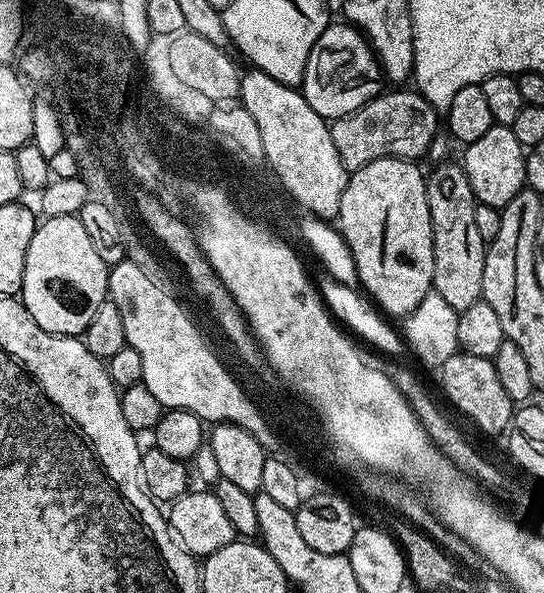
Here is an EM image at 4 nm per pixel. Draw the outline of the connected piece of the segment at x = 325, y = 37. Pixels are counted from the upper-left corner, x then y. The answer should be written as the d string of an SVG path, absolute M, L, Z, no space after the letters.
M331 22L326 25L324 34L316 38L316 46L312 46L312 54L308 54L308 62L304 70L304 78L300 85L300 91L327 122L339 120L363 108L364 105L384 88L384 77L381 68L378 67L378 57L370 49L370 43L366 37L354 27L345 22Z

